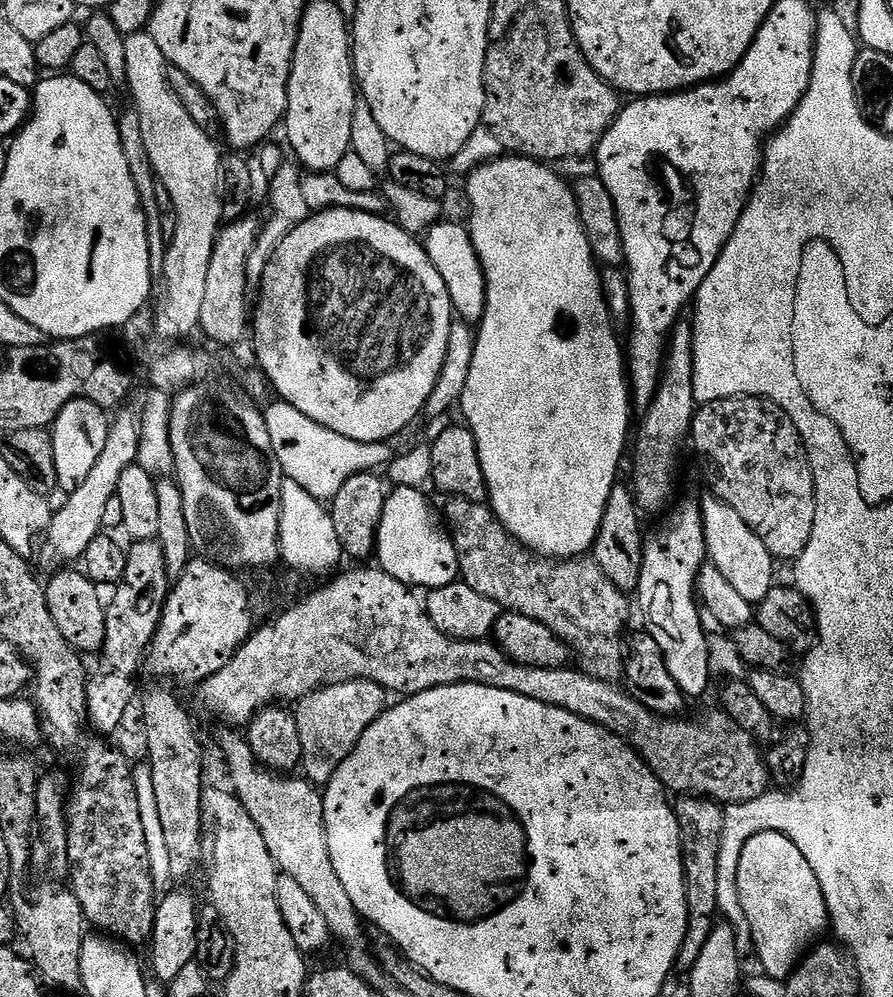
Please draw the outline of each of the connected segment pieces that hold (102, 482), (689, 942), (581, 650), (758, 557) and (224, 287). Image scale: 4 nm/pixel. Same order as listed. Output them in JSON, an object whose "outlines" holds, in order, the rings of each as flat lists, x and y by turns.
{"outlines":[[[121,411,120,417,111,421,106,438,106,447,102,450,102,455,98,457,98,462,94,462,94,470,90,470,90,475,86,477,86,482,78,486,78,490,70,492,70,502,63,510,58,510,52,518,52,524,46,533,48,548,56,552,60,560,79,561,83,557,96,536,101,535,103,529,103,519,105,517,105,507,110,498,116,496,118,482,126,468,136,464,136,455,140,449,140,418,141,413]],[[691,794,681,795,674,807,680,831,688,907,688,929,680,953,676,955,676,962,681,969,691,970,698,962,698,954,702,954,702,946,706,946,706,938,710,938,718,916,718,850,722,842,724,808,717,801]],[[452,498,447,502,449,504,442,508,442,516,460,555,459,579,462,583,470,586,470,590,478,590,478,594,498,602,502,610,526,614,526,618,542,622,542,626,549,628,559,640,564,641,569,653,574,657,575,667,590,678,619,681,624,674,626,633,629,631,628,615,631,614,632,608,628,605,629,597,625,592,618,590,618,586,614,586,614,582,610,582,610,578,602,574,602,566,598,566,591,558,541,558,529,552,504,529,502,522,497,520,495,512,487,503,475,504,459,498]],[[708,498,708,501,700,504,700,512,704,516,708,560,718,566,718,570,722,570,723,576,736,587,742,598,746,598,746,602,758,606,774,586,774,558,768,553,766,546,762,546,762,538,758,538,758,534,754,534,754,530,750,530,750,526,742,522,742,514,738,514,738,510,722,500]],[[245,214,239,220,225,223,216,237,199,326,199,331,205,332,216,344,235,346,249,335,250,300,248,304,247,292,250,291,250,285,247,280,247,260,255,248,256,240,260,238,261,229,261,221,256,221,252,214]]]}

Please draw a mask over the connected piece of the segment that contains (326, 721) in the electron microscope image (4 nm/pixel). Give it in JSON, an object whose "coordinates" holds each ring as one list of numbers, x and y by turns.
{"coordinates":[[346,680,342,684,326,684,295,705,298,734,302,738,302,772,313,785,326,786,334,778,338,766,358,746,362,734,378,719,386,707,384,687,372,680]]}

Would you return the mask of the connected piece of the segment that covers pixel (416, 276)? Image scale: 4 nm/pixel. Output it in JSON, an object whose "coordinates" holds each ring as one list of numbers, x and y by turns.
{"coordinates":[[332,208,309,215,307,220,303,220,298,227,290,230,282,238,281,244,266,266,258,291,260,291,260,301,257,304,255,301,254,304,255,363,264,371,263,379,270,388,272,383,273,390,277,392,275,395,281,401,300,410,318,426,362,443,391,441,393,439,391,436,398,435,407,424,415,422,416,415,419,417,423,413,444,365,454,313,450,294,446,290,446,282,442,282,442,274,438,274,434,262,430,262,423,243,413,233,401,228,395,219,350,208]]}

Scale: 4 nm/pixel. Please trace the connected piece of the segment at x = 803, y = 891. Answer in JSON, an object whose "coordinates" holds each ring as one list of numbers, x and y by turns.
{"coordinates":[[777,832,754,834,738,862,736,893,742,898,742,910,752,931,756,956,764,967,763,975,770,980,787,980,830,924,818,874,814,874,810,862,790,838]]}

